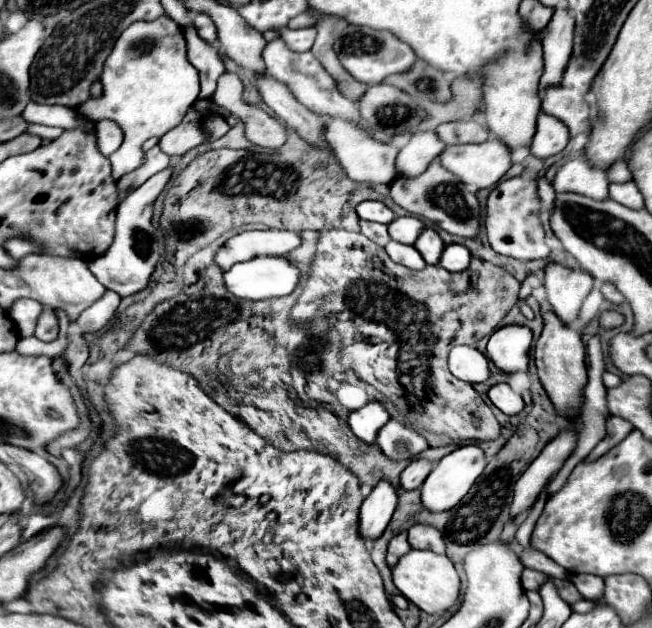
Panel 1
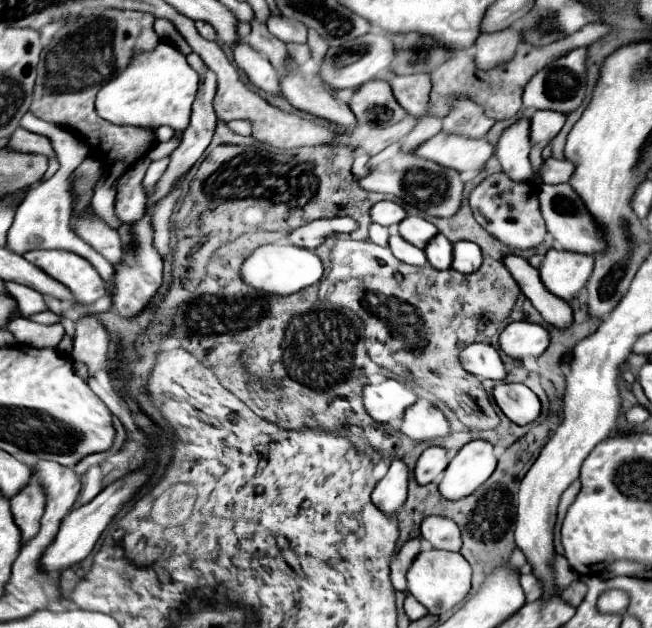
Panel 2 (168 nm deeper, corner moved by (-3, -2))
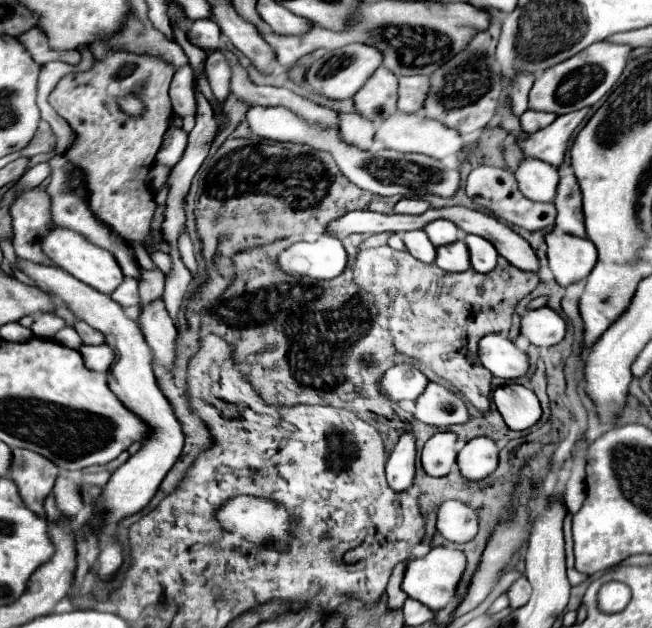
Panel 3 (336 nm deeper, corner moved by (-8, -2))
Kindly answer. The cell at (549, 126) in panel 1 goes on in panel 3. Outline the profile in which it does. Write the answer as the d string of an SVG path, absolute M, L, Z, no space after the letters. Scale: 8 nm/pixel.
M528 109L526 113L520 115L520 127L522 127L522 131L534 133L534 131L550 125L554 119L556 119L554 113L544 113L544 111L532 111L532 109Z

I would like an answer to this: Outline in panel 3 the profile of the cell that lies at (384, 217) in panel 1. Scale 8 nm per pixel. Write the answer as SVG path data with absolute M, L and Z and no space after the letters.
M402 199L396 207L394 213L408 213L408 215L420 215L430 209L430 203L424 199Z

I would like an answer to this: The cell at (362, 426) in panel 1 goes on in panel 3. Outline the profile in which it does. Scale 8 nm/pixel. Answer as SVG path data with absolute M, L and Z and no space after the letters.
M400 363L384 373L380 385L382 385L382 391L392 401L402 401L402 399L418 399L426 389L428 379L414 365Z

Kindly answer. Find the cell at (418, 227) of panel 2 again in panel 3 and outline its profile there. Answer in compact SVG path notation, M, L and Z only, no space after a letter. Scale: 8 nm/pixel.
M438 219L438 221L432 221L424 227L424 231L428 233L430 241L434 241L436 247L440 245L446 245L446 243L454 243L458 241L458 237L462 235L460 229L452 223L452 221L446 221L446 219Z

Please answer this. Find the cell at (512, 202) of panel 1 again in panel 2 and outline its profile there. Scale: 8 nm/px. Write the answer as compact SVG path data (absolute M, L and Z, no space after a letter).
M495 173L495 175L485 177L481 181L481 185L471 193L469 205L471 205L471 211L477 219L477 223L491 237L495 237L497 241L501 241L503 245L507 245L511 249L527 251L527 249L539 247L547 237L545 221L539 211L537 189L539 187L533 183L509 181L509 177L505 177L505 173Z

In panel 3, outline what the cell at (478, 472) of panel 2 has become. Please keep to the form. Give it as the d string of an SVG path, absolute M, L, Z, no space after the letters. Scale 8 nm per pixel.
M490 437L468 441L458 453L458 469L470 481L488 477L498 467L498 445Z

